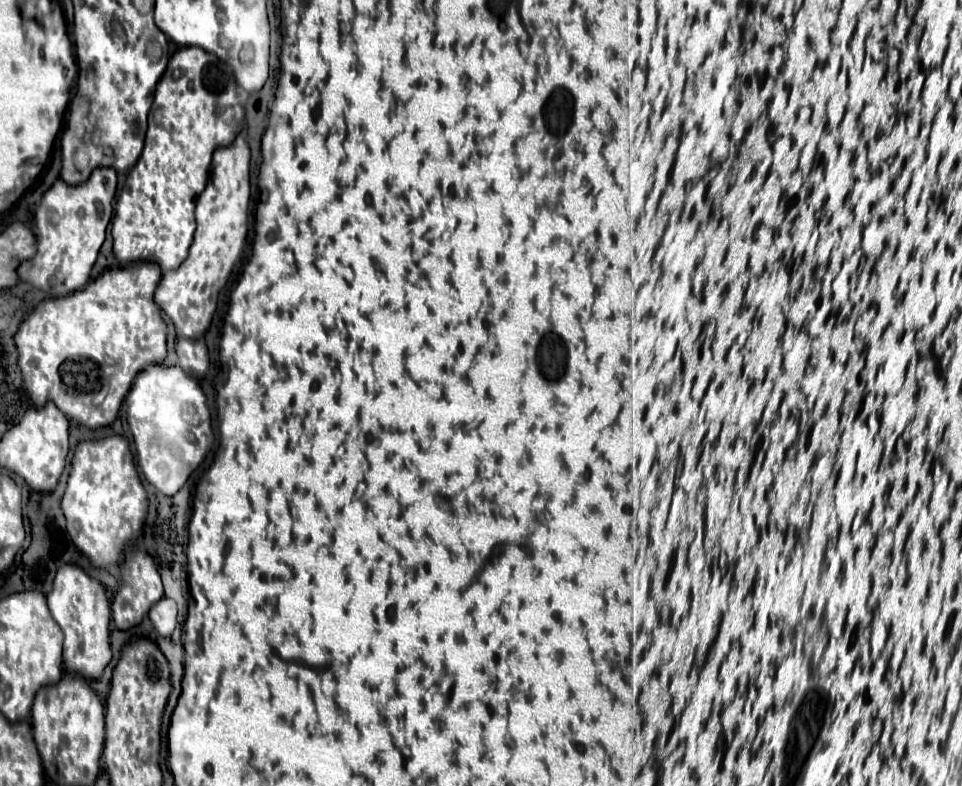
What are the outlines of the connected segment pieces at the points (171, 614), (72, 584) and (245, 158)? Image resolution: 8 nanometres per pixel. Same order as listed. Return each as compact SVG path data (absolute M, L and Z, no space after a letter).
M169 597L159 599L159 603L155 603L149 611L149 619L159 635L171 635L177 625L177 603Z
M65 563L57 569L47 603L53 619L59 623L65 635L63 667L69 673L77 673L87 679L97 679L103 673L105 665L111 661L111 651L109 651L111 609L105 587L79 565Z
M247 125L227 147L217 147L207 185L197 197L197 231L187 259L171 271L165 271L155 291L155 303L171 317L177 335L199 337L207 331L221 287L231 269L245 253L249 233L249 143Z

